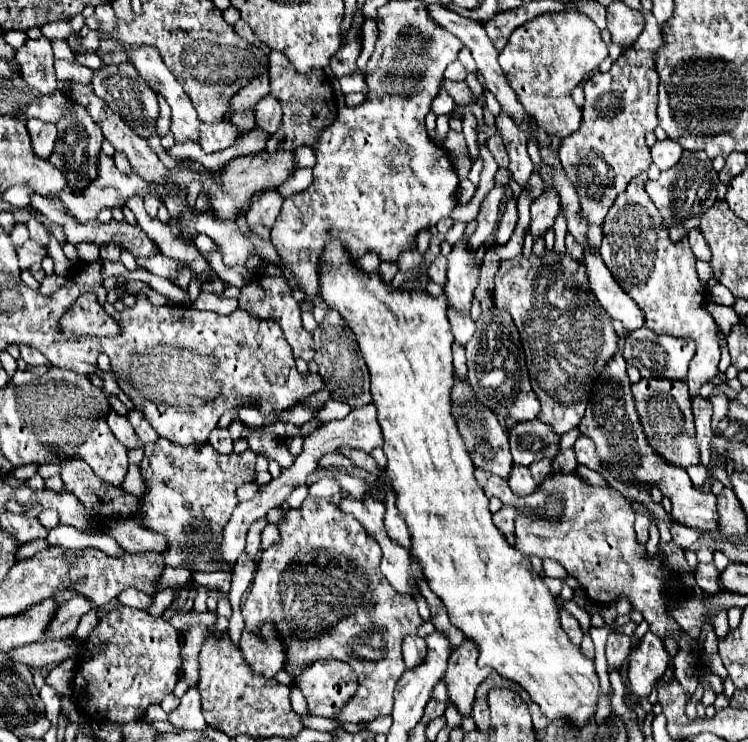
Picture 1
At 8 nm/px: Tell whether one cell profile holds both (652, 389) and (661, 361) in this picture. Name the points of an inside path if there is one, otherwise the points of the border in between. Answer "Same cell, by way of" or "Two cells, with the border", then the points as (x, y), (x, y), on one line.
Two cells, with the border (642, 379), (667, 378), (668, 380), (686, 381)

